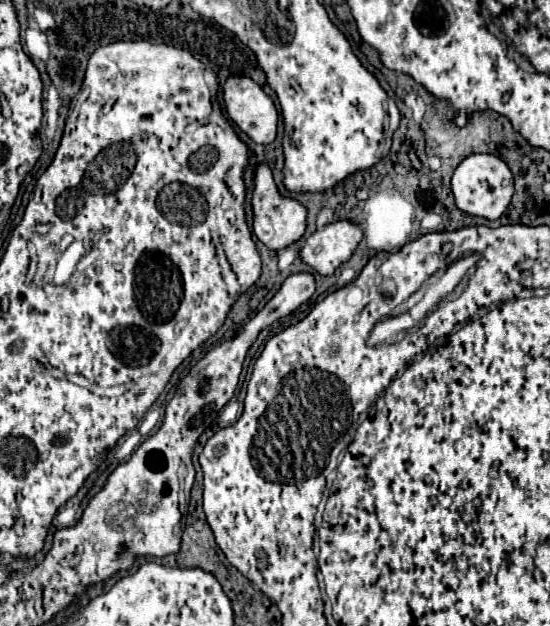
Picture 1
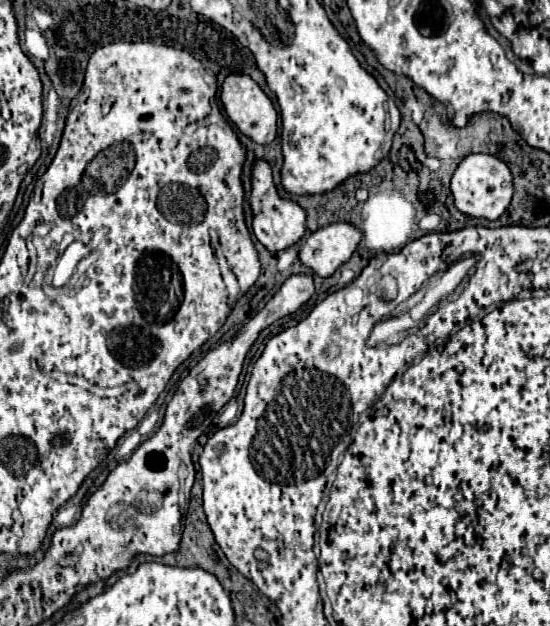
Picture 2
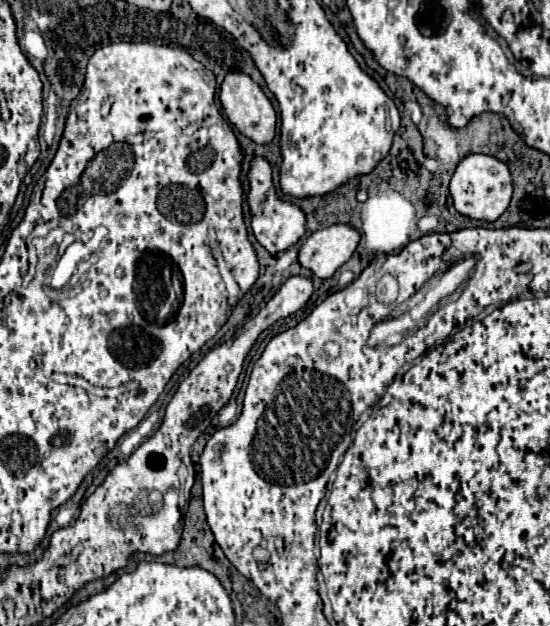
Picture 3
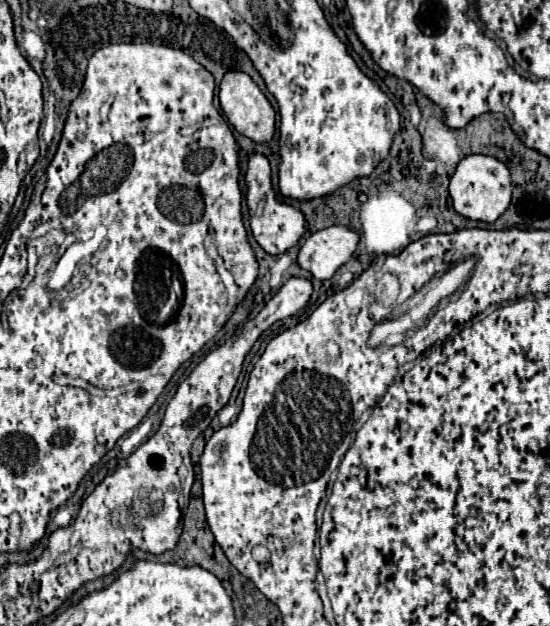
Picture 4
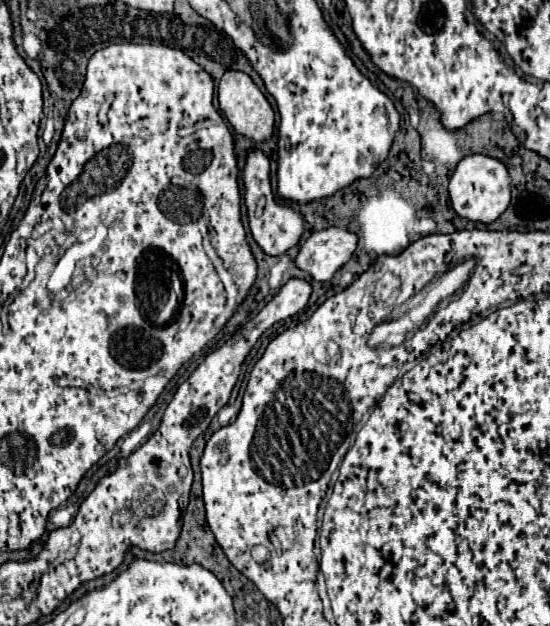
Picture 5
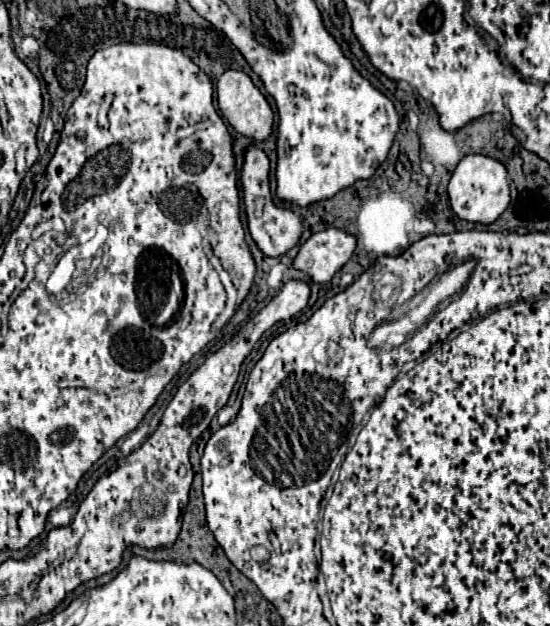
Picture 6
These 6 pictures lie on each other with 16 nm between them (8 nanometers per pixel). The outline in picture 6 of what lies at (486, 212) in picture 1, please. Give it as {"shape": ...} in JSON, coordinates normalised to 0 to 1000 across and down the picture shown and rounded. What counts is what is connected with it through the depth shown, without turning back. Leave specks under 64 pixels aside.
{"shape":[[[855,246],[840,252],[818,284],[815,313],[818,313],[818,329],[833,342],[833,348],[844,348],[851,355],[895,358],[927,326],[927,288],[920,265],[876,246]]]}

